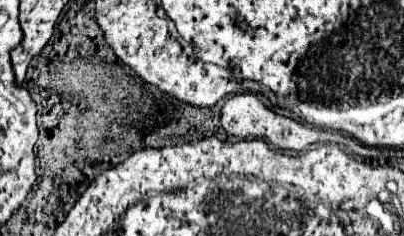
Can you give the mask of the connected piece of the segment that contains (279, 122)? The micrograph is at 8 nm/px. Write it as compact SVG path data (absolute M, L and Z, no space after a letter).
M239 93L225 101L225 105L221 107L221 127L227 131L227 135L241 137L241 139L245 139L247 135L249 137L265 137L265 139L269 139L269 143L277 145L279 149L283 149L283 145L285 145L291 151L301 151L313 143L327 143L333 139L333 133L309 129L289 117L273 113L251 93Z

